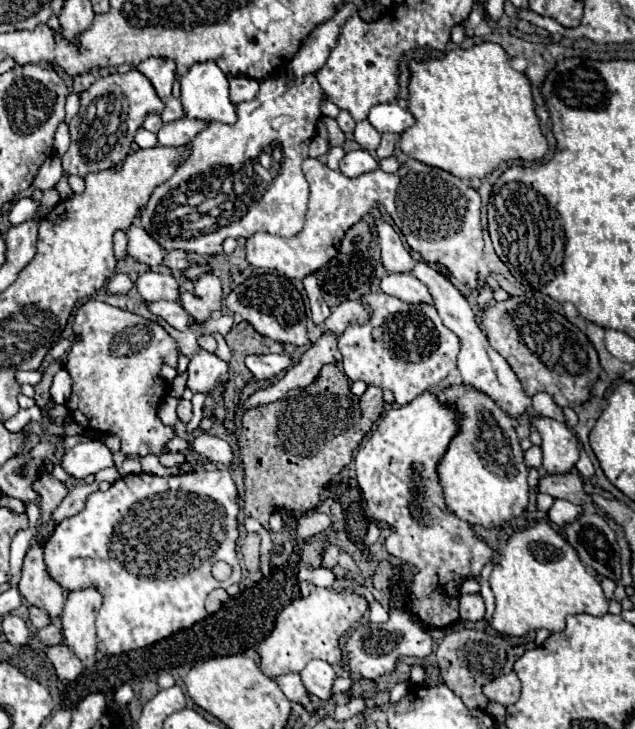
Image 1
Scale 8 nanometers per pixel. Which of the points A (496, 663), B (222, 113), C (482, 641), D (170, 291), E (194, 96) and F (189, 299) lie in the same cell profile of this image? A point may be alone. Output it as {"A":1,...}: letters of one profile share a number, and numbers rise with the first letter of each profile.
{"A":1,"B":2,"C":1,"D":3,"E":2,"F":4}

